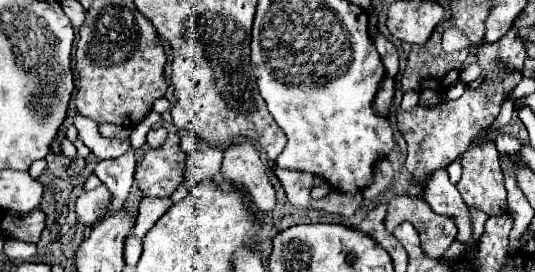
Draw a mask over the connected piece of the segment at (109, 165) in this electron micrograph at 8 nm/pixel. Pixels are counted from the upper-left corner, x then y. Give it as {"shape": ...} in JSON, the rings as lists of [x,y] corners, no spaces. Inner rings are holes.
{"shape":[[[134,150],[126,152],[120,158],[100,160],[96,164],[94,174],[106,184],[106,188],[112,194],[112,202],[110,202],[110,208],[104,214],[104,218],[108,218],[108,216],[112,216],[124,208],[126,198],[128,198],[132,184],[134,184],[134,166],[136,166]]]}

